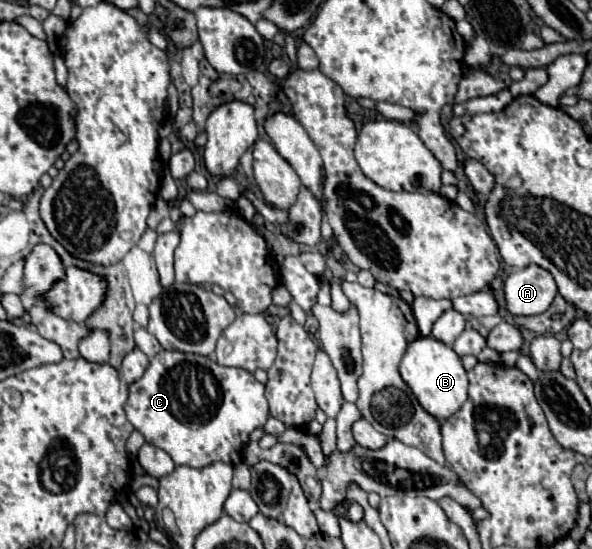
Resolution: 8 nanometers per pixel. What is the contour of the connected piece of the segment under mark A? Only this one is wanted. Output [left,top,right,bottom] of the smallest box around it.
[504,265,556,315]

